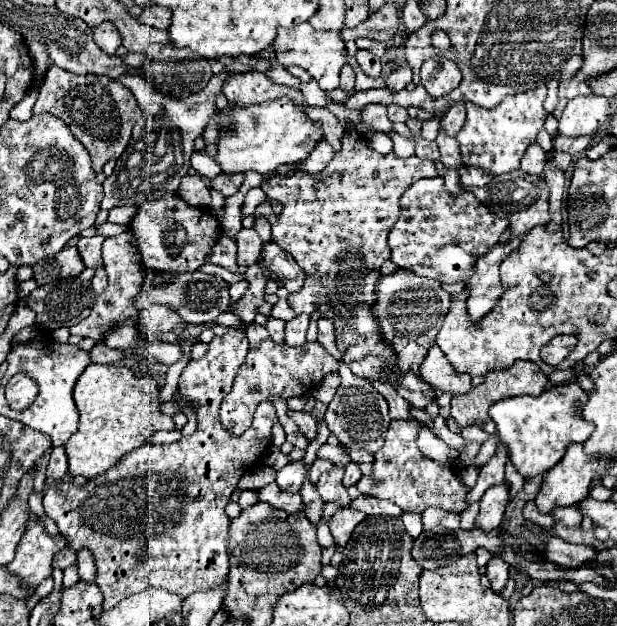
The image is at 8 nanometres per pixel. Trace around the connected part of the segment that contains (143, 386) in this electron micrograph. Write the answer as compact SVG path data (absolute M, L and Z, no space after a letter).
M90 364L74 386L74 402L80 412L78 432L66 442L68 474L94 478L114 466L124 454L146 444L158 430L172 430L174 420L158 408L158 386L152 376L134 376L126 366Z

